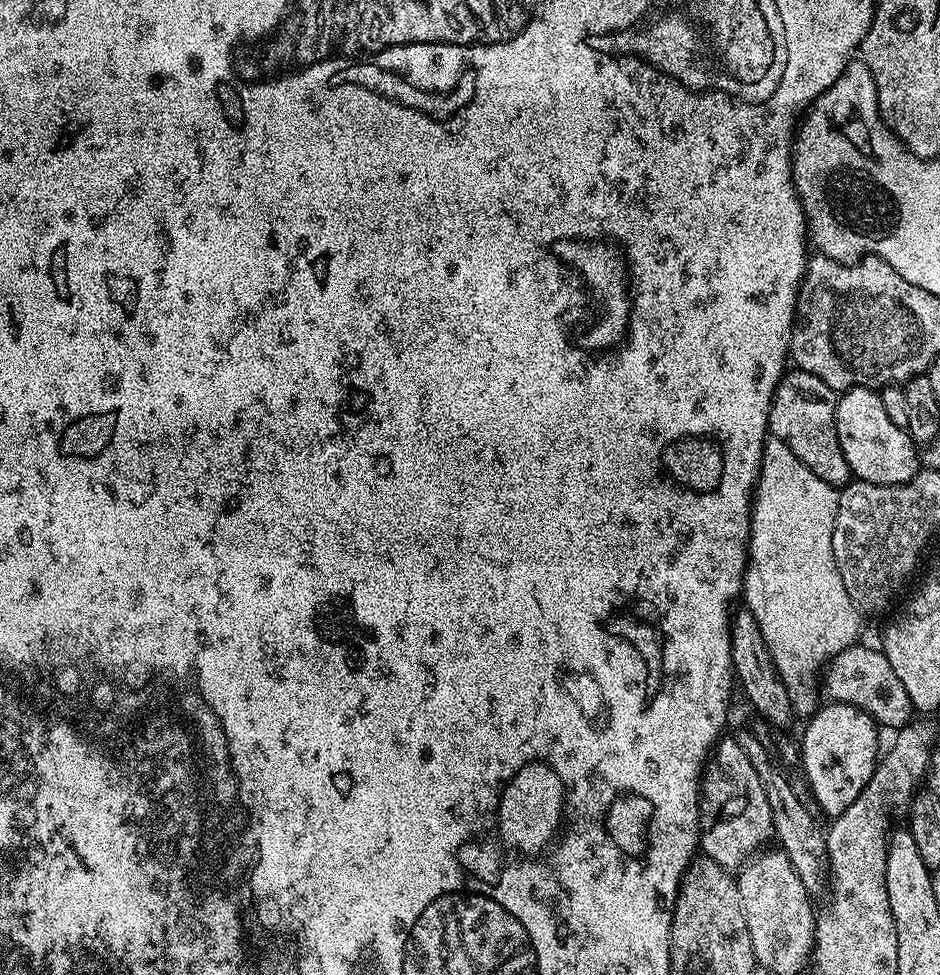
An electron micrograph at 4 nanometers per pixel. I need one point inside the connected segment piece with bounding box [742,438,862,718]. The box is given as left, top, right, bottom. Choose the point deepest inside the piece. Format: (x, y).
(792, 586)

